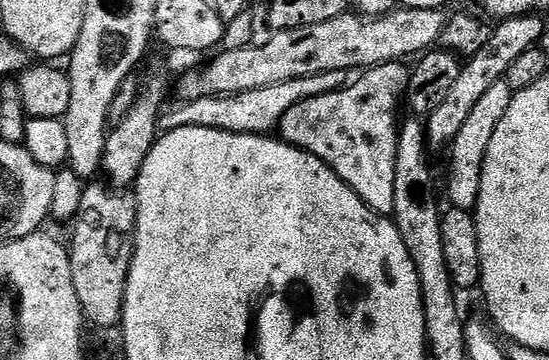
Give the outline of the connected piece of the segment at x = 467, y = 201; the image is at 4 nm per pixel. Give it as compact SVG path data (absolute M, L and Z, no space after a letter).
M504 80L492 84L488 92L472 108L468 121L456 132L453 142L448 147L450 153L450 167L446 170L446 194L450 197L449 205L455 210L473 211L480 196L480 180L482 179L482 165L488 156L488 144L492 144L492 135L500 120L504 120L504 112L508 112L508 104L512 104L515 91Z

